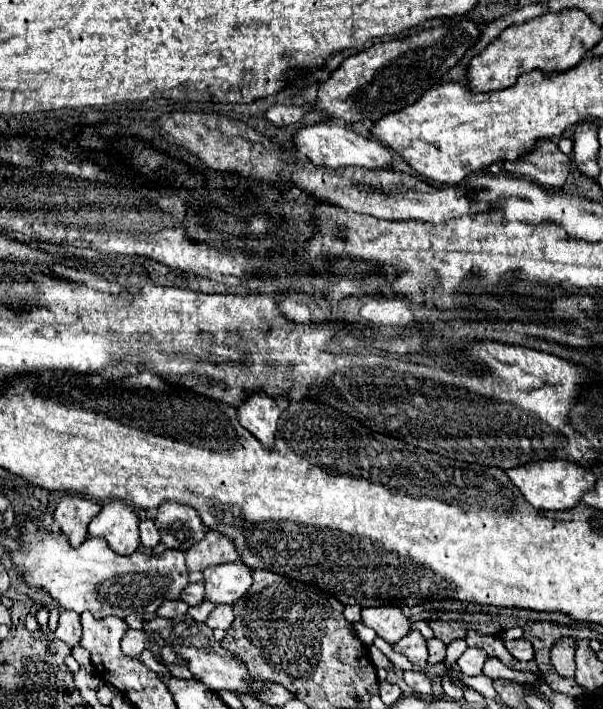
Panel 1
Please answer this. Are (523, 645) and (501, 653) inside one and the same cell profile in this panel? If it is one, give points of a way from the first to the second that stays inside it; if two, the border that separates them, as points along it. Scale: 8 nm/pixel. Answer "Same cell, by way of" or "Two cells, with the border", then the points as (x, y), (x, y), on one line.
Two cells, with the border (504, 641), (507, 651), (509, 651), (509, 653), (511, 653), (511, 655), (513, 655), (513, 657), (517, 659), (517, 661), (528, 662), (534, 659)

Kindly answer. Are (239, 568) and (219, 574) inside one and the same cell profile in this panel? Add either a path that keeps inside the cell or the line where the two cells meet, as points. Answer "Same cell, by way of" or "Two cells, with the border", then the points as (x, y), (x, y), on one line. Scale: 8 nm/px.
Same cell, by way of (229, 573)

